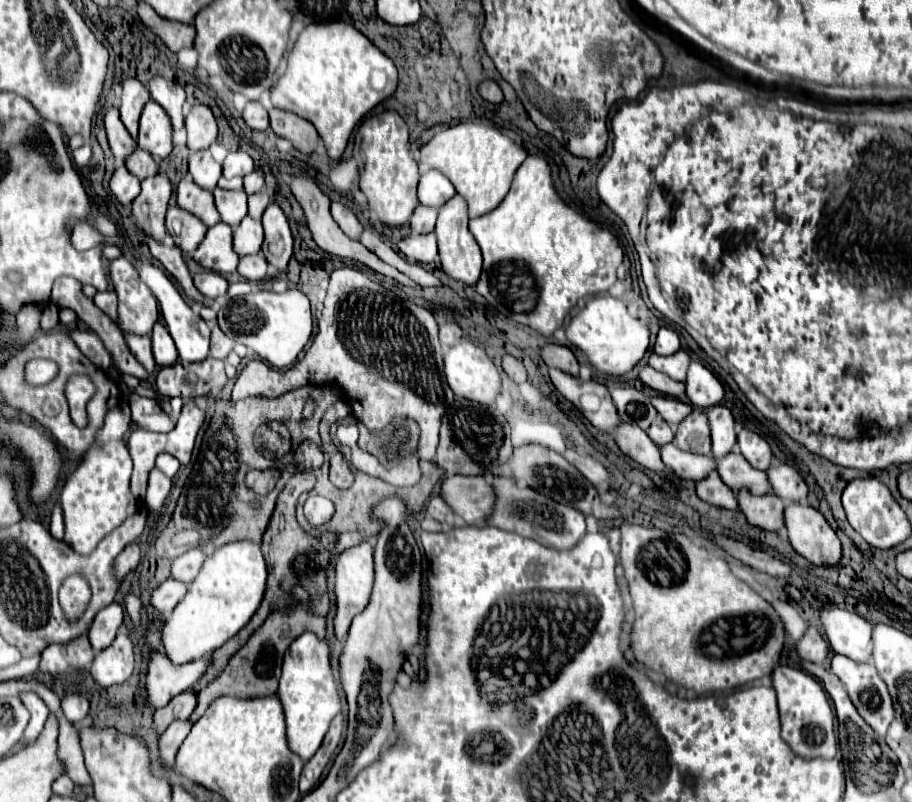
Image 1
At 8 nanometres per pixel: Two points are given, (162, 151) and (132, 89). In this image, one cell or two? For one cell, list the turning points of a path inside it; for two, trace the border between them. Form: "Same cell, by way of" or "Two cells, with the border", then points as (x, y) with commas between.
Two cells, with the border (136, 140), (138, 139), (138, 128), (140, 123), (140, 116), (143, 112), (143, 107), (145, 107), (145, 105), (151, 100)

